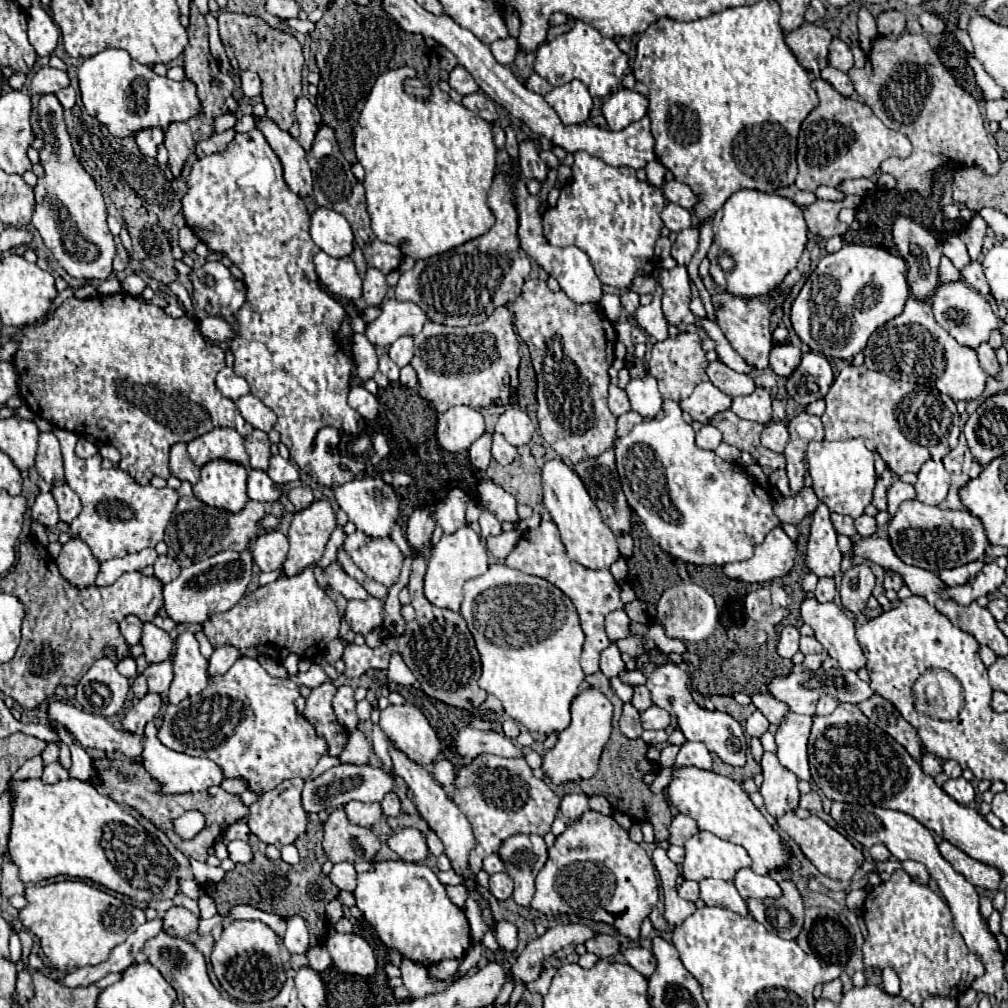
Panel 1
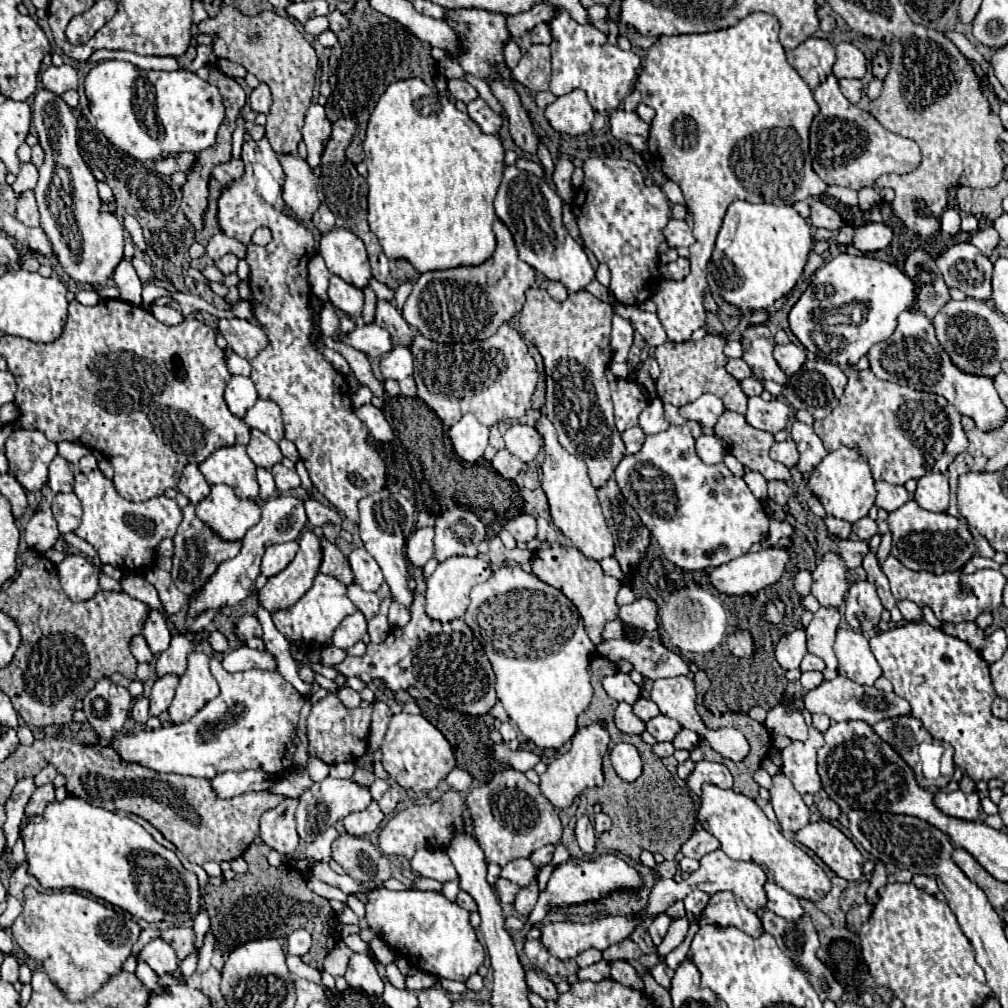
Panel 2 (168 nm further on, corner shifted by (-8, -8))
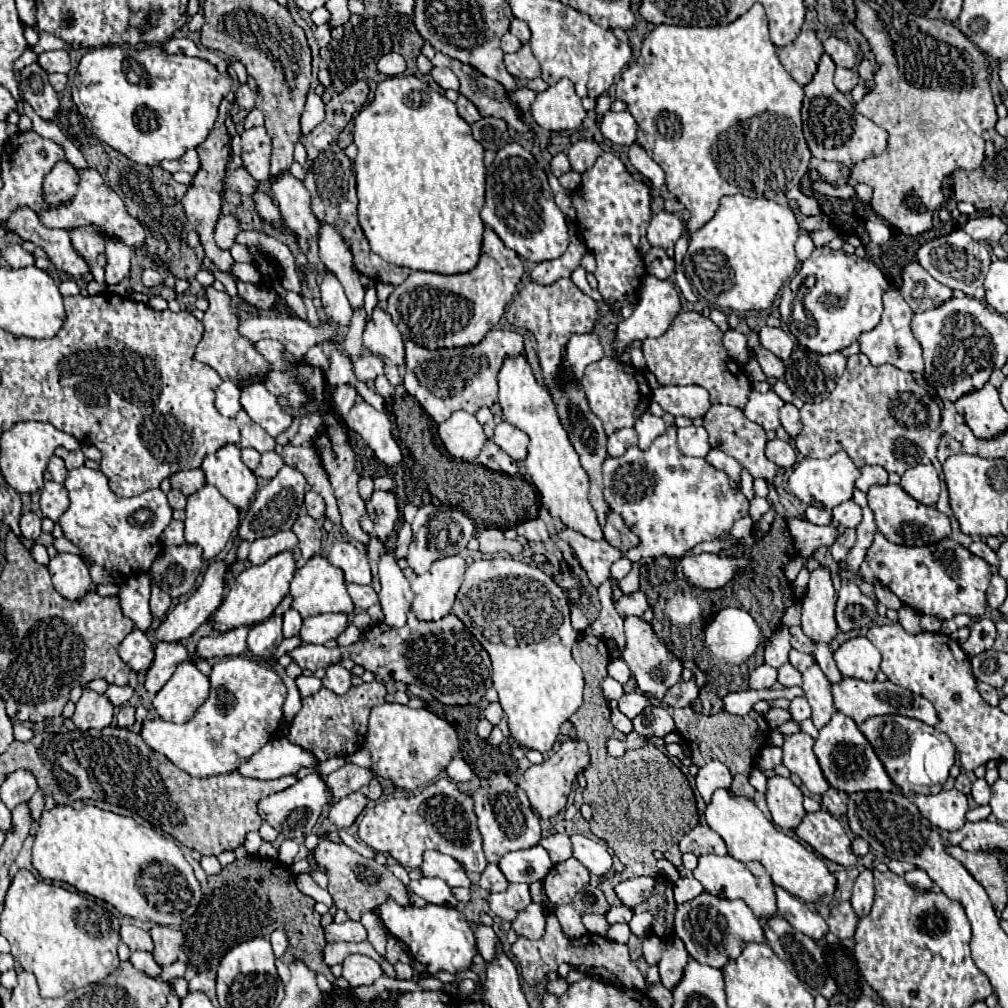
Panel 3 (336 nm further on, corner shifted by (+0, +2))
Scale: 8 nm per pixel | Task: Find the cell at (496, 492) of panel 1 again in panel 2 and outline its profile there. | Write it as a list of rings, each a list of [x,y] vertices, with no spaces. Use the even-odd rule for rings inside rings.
[[[518,515],[518,517],[512,517],[510,521],[506,521],[504,529],[516,539],[516,541],[532,541],[536,535],[538,535],[538,527],[536,527],[536,519],[532,515]]]

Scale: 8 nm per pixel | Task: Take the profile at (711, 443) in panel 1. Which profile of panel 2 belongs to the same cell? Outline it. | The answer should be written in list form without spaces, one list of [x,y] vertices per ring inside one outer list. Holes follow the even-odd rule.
[[[700,435],[696,439],[696,453],[706,465],[722,463],[724,447],[720,445],[720,439],[716,435]]]

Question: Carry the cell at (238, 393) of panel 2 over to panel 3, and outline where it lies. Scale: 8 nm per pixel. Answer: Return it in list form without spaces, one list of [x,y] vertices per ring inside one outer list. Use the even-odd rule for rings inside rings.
[[[224,381],[216,389],[216,409],[224,417],[236,417],[236,413],[242,409],[240,407],[240,387],[232,381]]]

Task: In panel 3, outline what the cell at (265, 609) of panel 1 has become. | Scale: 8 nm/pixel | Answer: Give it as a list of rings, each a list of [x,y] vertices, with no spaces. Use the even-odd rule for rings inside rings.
[[[320,555],[308,559],[308,563],[296,571],[290,583],[290,597],[292,597],[292,607],[304,619],[312,615],[320,615],[320,613],[352,613],[354,611],[354,605],[344,585],[344,573],[340,573],[340,569],[336,569],[328,559]]]

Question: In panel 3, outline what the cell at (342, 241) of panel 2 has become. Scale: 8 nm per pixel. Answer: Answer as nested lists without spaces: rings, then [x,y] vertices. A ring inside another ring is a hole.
[[[322,225],[318,237],[318,253],[326,269],[332,271],[342,283],[350,305],[360,307],[364,303],[364,285],[360,283],[360,273],[352,263],[352,251],[340,233],[332,229],[332,225]]]

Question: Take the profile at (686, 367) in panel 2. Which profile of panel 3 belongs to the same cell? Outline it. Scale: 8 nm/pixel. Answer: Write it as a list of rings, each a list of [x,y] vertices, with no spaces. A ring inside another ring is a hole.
[[[678,313],[668,333],[658,339],[644,339],[642,351],[650,373],[656,375],[660,385],[700,385],[710,393],[712,403],[726,403],[744,407],[748,399],[750,379],[748,375],[728,357],[722,345],[722,331],[710,319],[698,313]]]

